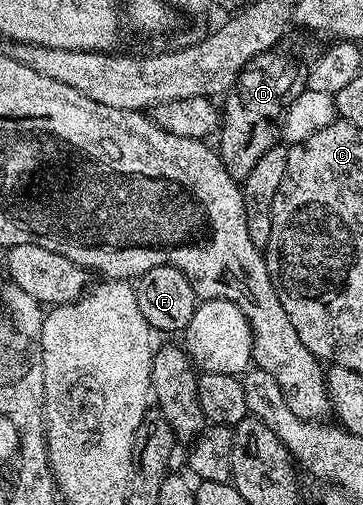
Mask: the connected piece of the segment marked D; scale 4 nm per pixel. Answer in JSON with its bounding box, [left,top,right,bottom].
[218,47,308,183]

